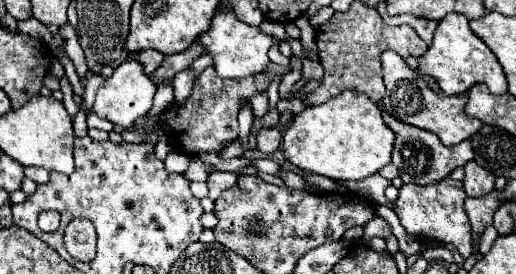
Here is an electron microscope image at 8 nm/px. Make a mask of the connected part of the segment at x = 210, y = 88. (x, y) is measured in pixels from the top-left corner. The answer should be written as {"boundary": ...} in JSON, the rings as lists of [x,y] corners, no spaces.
{"boundary":[[[270,63],[266,67],[266,71],[262,71],[258,75],[250,75],[244,79],[218,79],[218,75],[214,75],[214,67],[208,67],[196,79],[192,95],[180,105],[172,103],[160,115],[160,129],[170,139],[170,143],[176,145],[176,149],[180,149],[188,155],[196,155],[200,151],[220,151],[222,143],[238,139],[236,117],[240,111],[240,101],[242,99],[248,101],[254,93],[266,91],[268,83],[272,81],[274,75],[284,75],[288,71],[290,71],[288,67],[280,67],[276,63]]]}

